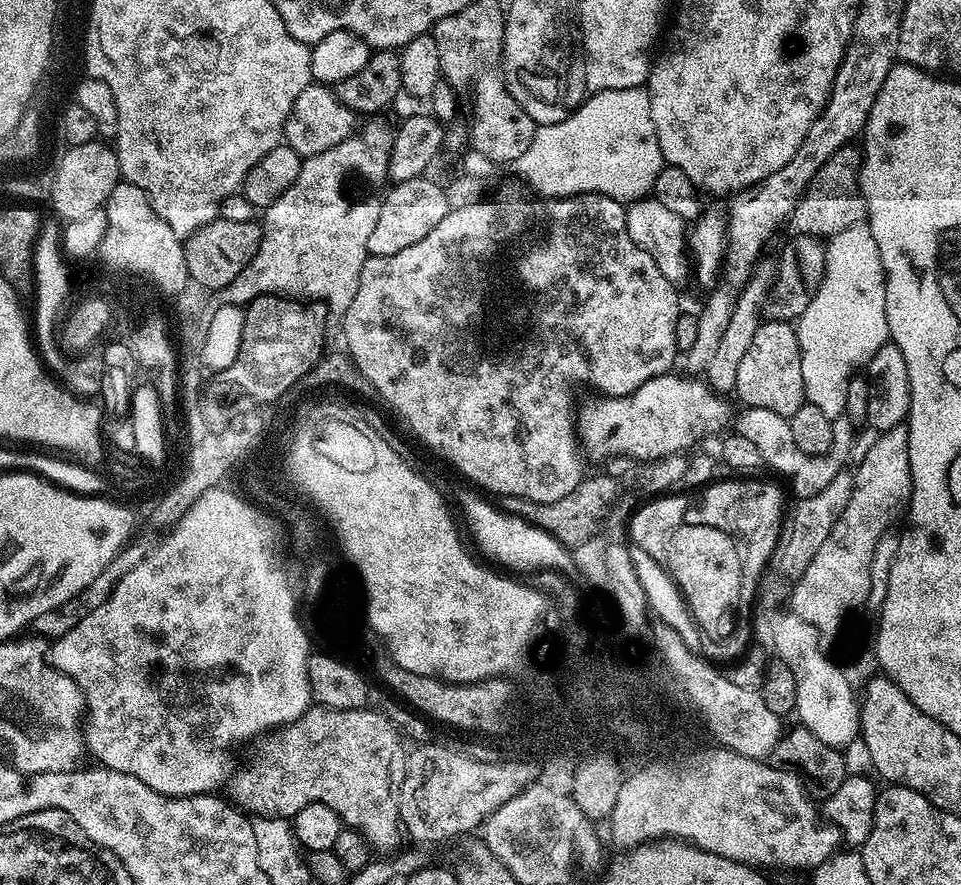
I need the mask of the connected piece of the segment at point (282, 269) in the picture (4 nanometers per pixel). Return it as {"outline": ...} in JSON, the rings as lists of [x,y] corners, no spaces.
{"outline":[[[380,118],[367,121],[364,129],[338,142],[338,146],[323,148],[318,154],[305,156],[300,161],[298,178],[294,178],[294,186],[282,194],[269,208],[263,209],[262,242],[258,246],[258,254],[223,288],[223,295],[218,295],[221,304],[247,306],[260,295],[276,295],[295,298],[298,301],[320,301],[327,305],[328,324],[336,334],[343,333],[344,312],[354,302],[354,294],[358,294],[358,278],[362,274],[362,266],[369,258],[368,243],[378,216],[382,214],[383,193],[390,177],[390,154],[392,153],[393,125],[383,124]]]}

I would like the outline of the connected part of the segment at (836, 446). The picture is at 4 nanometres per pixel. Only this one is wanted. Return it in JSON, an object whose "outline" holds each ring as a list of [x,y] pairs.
{"outline":[[[743,407],[742,411],[736,418],[734,418],[732,427],[735,435],[738,435],[742,438],[749,439],[755,447],[757,447],[760,454],[761,461],[776,470],[780,474],[788,476],[792,488],[797,495],[797,499],[804,499],[806,497],[813,497],[814,494],[818,494],[820,490],[824,490],[826,486],[830,484],[837,477],[838,473],[842,472],[845,469],[845,464],[850,456],[850,450],[852,444],[856,442],[856,432],[836,432],[833,436],[832,446],[826,453],[818,455],[810,455],[802,448],[798,447],[792,433],[792,428],[790,421],[787,417],[778,415],[772,410],[759,409],[758,407]]]}

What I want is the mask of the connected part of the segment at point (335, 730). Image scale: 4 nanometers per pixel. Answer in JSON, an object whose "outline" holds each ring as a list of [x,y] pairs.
{"outline":[[[309,706],[294,722],[269,731],[255,741],[256,749],[248,765],[238,769],[236,777],[235,772],[231,777],[231,799],[235,807],[256,818],[295,818],[302,810],[306,810],[306,806],[325,804],[339,814],[349,829],[359,832],[373,849],[381,848],[384,851],[381,853],[392,854],[400,848],[400,832],[402,836],[398,789],[404,783],[410,761],[406,752],[404,756],[404,742],[406,740],[401,729],[375,707],[334,710]]]}

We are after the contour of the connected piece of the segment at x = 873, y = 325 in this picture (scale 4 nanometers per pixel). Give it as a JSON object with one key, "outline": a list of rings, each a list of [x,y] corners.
{"outline":[[[867,222],[863,224],[855,224],[854,226],[846,226],[846,230],[842,230],[838,234],[834,234],[827,241],[825,252],[825,272],[821,278],[821,282],[812,293],[812,300],[806,308],[806,312],[802,314],[799,320],[795,321],[794,327],[798,334],[798,342],[800,343],[800,353],[802,354],[802,378],[804,379],[804,398],[805,401],[826,414],[827,418],[835,421],[837,417],[845,415],[844,407],[846,406],[846,394],[848,393],[848,383],[857,375],[856,372],[863,369],[870,362],[870,358],[874,358],[874,354],[878,354],[878,350],[883,344],[889,343],[890,337],[888,327],[886,326],[886,282],[884,281],[884,267],[882,266],[882,254],[878,254],[878,242],[874,242],[874,234],[870,230]]]}

